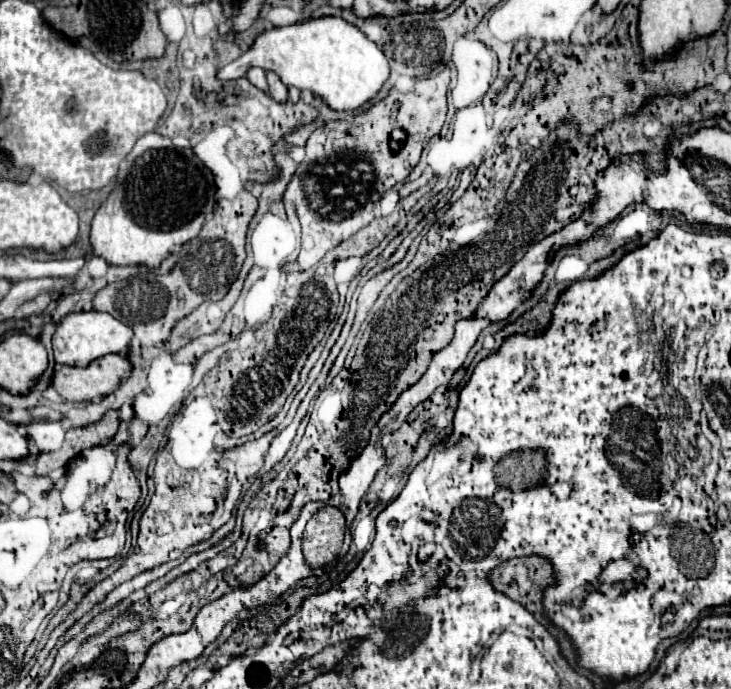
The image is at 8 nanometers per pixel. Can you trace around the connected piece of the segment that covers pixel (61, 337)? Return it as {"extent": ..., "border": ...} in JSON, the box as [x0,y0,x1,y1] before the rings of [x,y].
{"extent":[52,311,134,367],"border":[[[100,311],[70,313],[56,325],[56,333],[52,337],[54,359],[60,365],[86,367],[86,365],[90,365],[90,361],[94,361],[98,357],[104,357],[110,353],[120,353],[122,349],[126,349],[130,345],[132,337],[134,337],[132,327],[114,319],[110,313],[100,313]]]}

